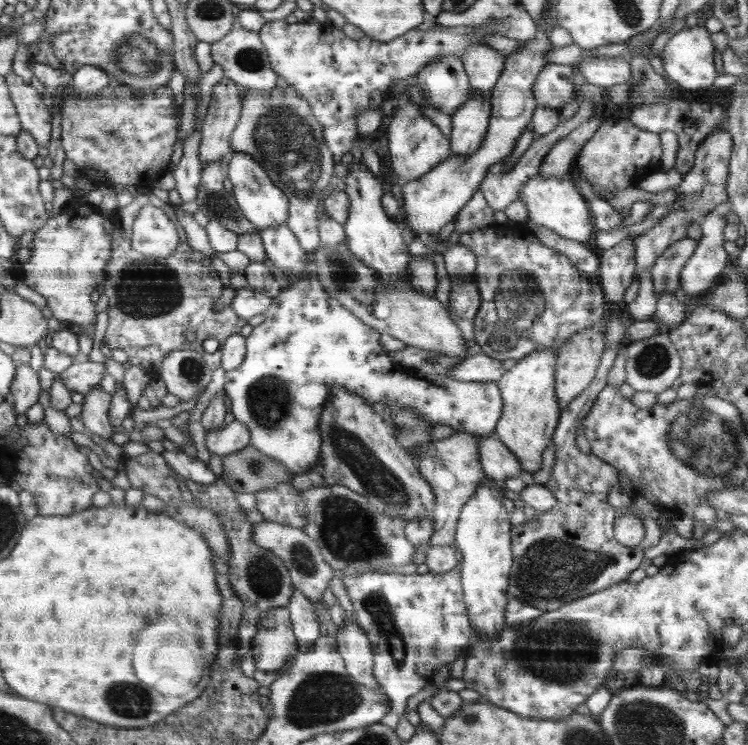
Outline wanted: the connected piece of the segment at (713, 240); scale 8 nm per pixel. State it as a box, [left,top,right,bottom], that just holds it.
[679,202,732,297]

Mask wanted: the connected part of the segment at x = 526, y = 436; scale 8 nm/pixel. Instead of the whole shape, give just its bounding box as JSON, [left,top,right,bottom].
[494,349,563,481]

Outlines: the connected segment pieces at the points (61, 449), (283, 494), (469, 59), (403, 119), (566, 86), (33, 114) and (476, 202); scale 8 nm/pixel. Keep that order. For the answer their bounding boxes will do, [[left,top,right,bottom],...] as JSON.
[[4,421,101,516],[254,482,308,529],[462,44,505,100],[384,97,451,183],[533,64,575,110],[5,71,52,147],[454,188,494,233]]

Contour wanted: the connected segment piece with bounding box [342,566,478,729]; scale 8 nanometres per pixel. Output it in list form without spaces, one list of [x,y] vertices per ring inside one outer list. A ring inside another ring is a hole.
[[[459,567],[451,572],[437,574],[380,574],[377,572],[344,576],[342,582],[350,596],[358,626],[370,640],[374,653],[373,675],[381,685],[383,692],[392,702],[392,710],[380,722],[388,728],[396,728],[400,718],[406,712],[406,702],[428,684],[431,675],[438,666],[458,660],[464,648],[470,648],[478,638],[468,617],[468,608],[463,601],[461,571]]]

